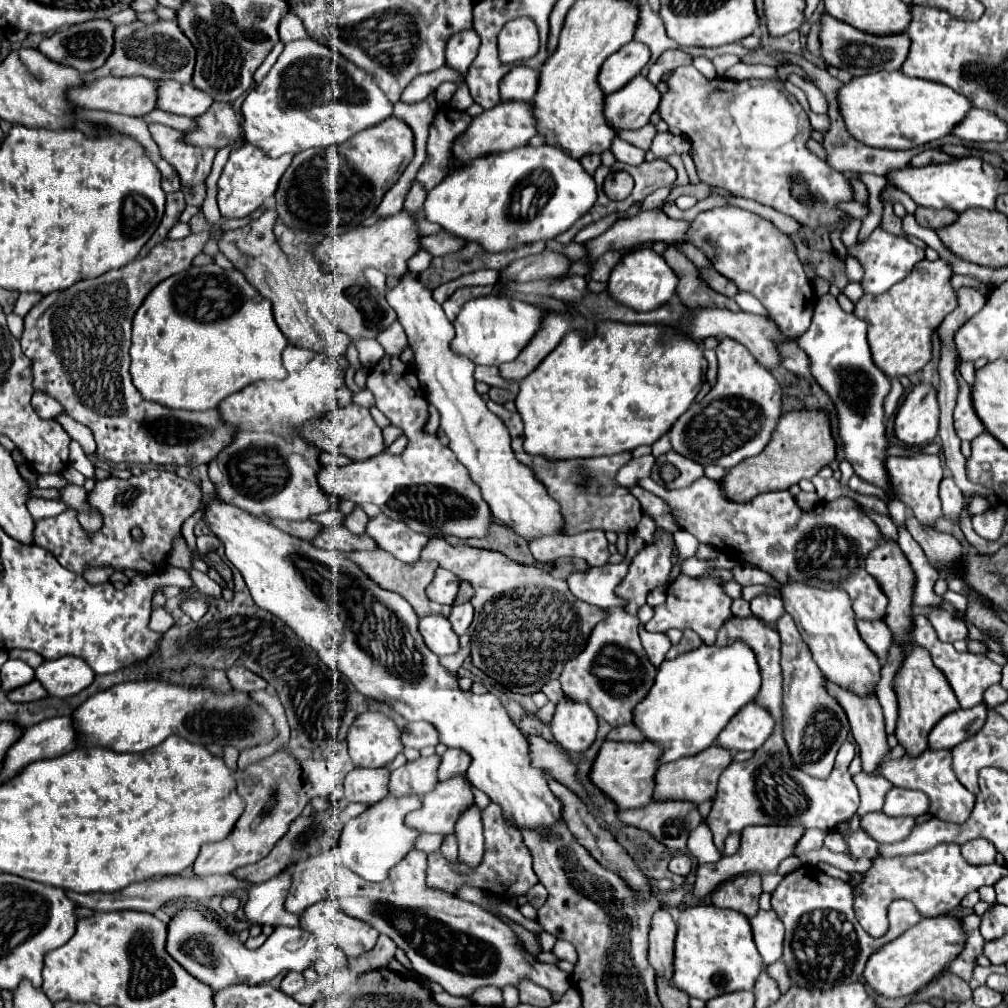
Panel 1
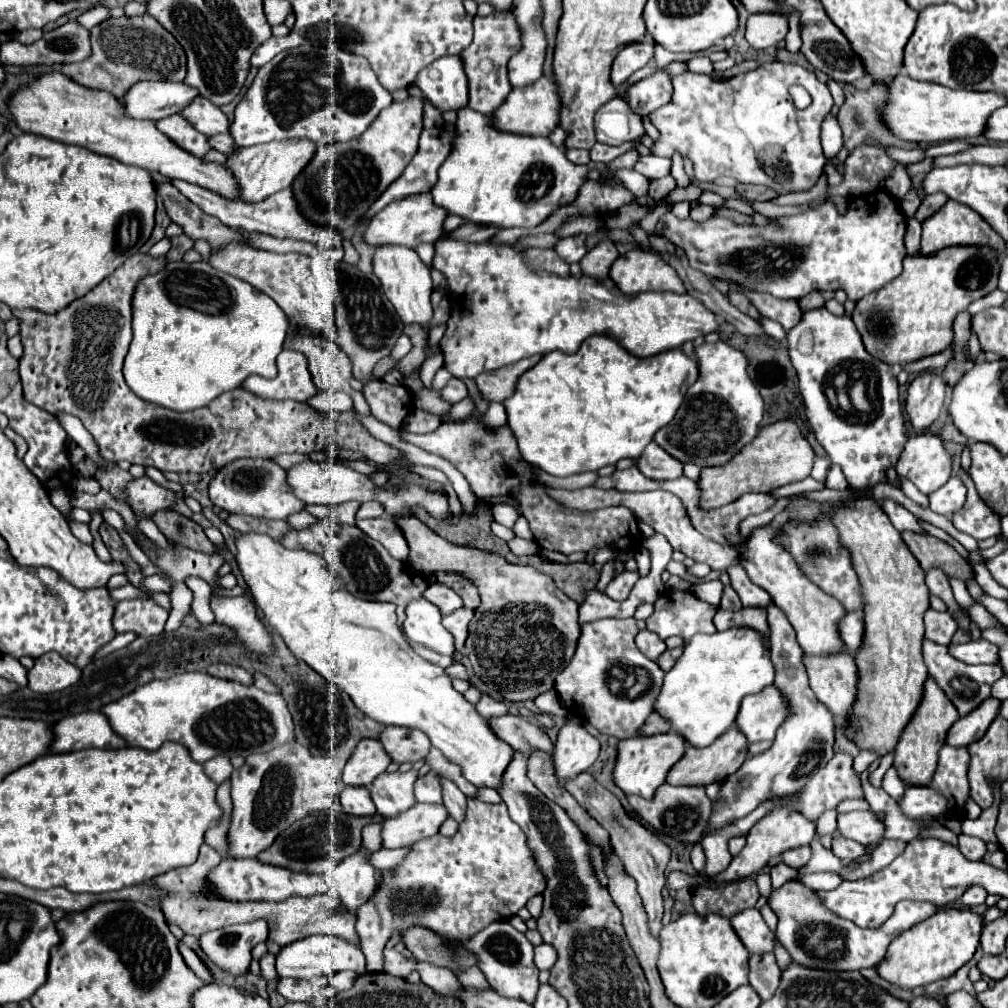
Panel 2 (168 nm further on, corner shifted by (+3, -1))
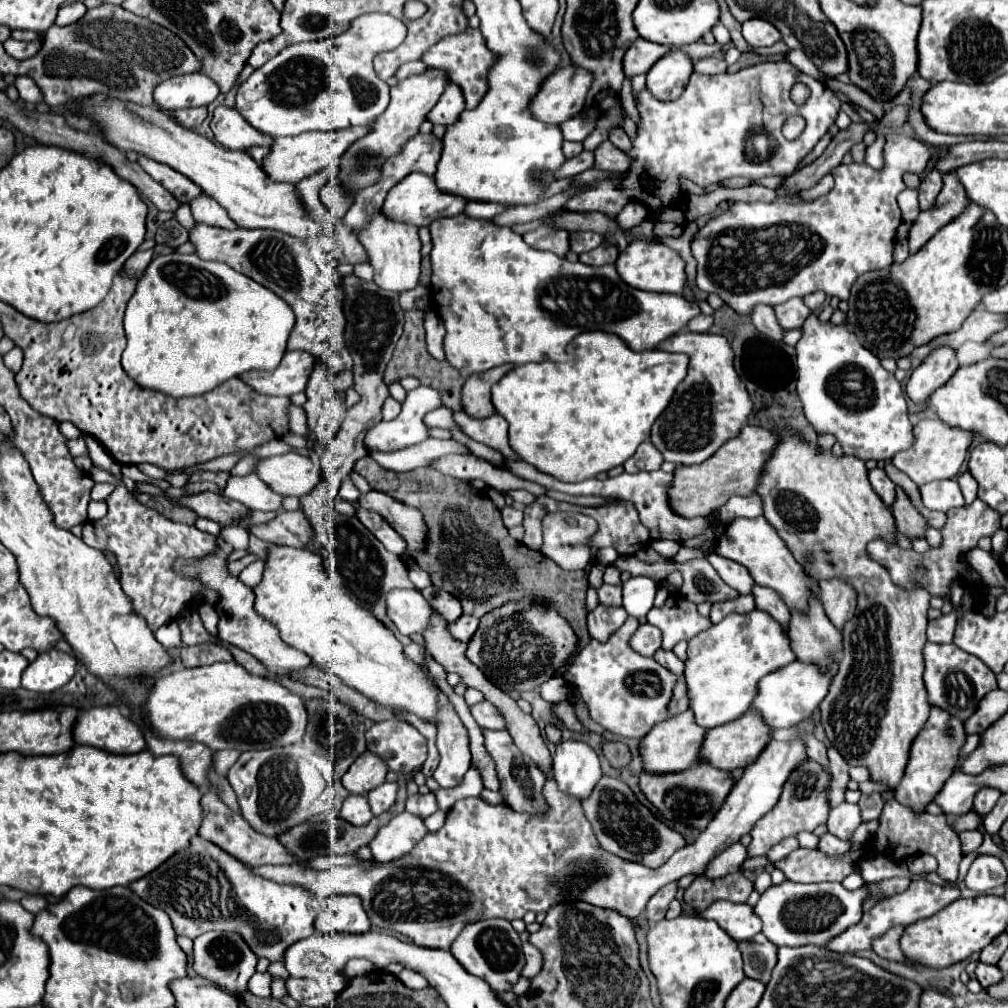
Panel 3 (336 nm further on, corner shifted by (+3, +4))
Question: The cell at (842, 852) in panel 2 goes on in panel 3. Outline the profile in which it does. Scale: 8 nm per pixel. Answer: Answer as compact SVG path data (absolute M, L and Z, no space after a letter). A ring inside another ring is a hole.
M824 833L820 837L820 845L818 845L818 851L826 853L826 855L842 855L850 849L850 841L842 841L830 833Z

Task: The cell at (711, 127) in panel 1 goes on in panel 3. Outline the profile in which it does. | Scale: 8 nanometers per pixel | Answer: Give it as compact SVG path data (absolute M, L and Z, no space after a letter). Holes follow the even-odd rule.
M782 61L782 63L758 63L740 69L738 73L720 73L720 75L694 73L690 75L684 93L676 101L658 101L644 89L638 95L638 111L640 111L640 125L638 125L638 137L632 141L632 151L628 153L632 157L628 173L620 175L620 181L614 181L612 177L608 177L606 171L596 171L596 169L588 169L576 175L574 183L590 183L592 187L586 193L580 193L572 201L568 201L564 205L568 211L600 211L608 217L616 217L626 203L638 201L644 203L648 209L652 209L652 213L656 213L674 205L674 199L680 191L678 177L692 179L700 187L710 187L728 177L762 179L772 175L784 175L784 177L792 175L798 163L814 149L814 145L826 135L828 127L834 123L840 111L840 99L824 83L802 73L792 63ZM796 81L806 83L812 91L802 107L798 107L790 99L790 87ZM792 115L804 117L806 127L794 141L788 141L782 135L782 125Z

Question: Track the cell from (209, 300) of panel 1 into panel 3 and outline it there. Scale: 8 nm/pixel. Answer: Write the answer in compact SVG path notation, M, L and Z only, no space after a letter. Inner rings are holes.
M160 255L150 261L136 293L128 301L124 313L128 345L122 353L122 367L140 387L162 391L174 399L196 397L246 371L276 369L292 327L294 311L290 311L288 303L282 303L274 291L254 283L254 279L226 267L226 263L210 263L198 255Z

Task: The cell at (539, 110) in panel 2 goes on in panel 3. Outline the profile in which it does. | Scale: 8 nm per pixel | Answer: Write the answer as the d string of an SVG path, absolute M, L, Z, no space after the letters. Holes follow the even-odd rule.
M580 67L558 69L542 81L542 87L538 87L538 93L530 101L528 109L536 119L550 125L560 125L582 111L590 83L592 75Z

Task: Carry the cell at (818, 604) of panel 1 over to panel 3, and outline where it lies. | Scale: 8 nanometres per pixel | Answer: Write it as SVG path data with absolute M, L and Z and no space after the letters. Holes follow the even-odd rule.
M764 517L734 519L728 525L726 533L722 537L718 537L716 553L744 565L750 571L752 579L760 587L774 589L782 597L782 601L788 605L790 611L798 609L798 611L806 613L806 607L810 605L808 603L810 595L818 593L818 583L812 581L810 575L806 575L802 565L794 559L794 555L786 547L784 539L778 535L778 531L774 531L774 527L770 527L770 523Z

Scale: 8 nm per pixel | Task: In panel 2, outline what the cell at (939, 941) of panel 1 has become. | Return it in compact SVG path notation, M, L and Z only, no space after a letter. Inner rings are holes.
M942 908L928 920L902 932L890 944L886 952L886 960L882 960L882 964L876 970L884 980L902 988L926 986L930 982L950 978L956 970L960 970L974 956L980 944L982 926L984 926L982 916L976 912Z

